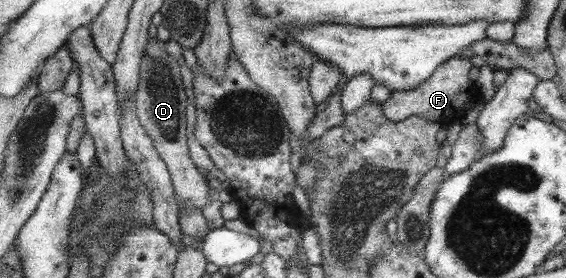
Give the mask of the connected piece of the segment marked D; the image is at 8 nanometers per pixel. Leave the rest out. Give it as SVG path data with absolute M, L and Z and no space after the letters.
M146 39L146 48L142 54L138 73L140 80L135 93L135 112L142 130L150 138L153 148L169 171L178 210L188 207L200 210L208 202L207 193L212 191L205 182L204 173L198 170L188 158L184 118L184 107L188 105L186 103L188 97L182 86L177 61L168 56L163 45L164 43L157 39Z

